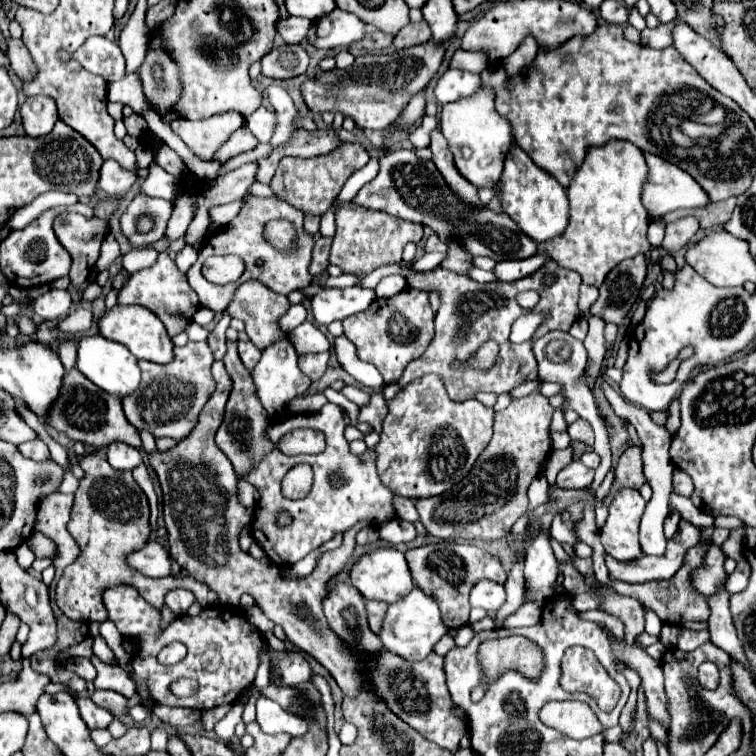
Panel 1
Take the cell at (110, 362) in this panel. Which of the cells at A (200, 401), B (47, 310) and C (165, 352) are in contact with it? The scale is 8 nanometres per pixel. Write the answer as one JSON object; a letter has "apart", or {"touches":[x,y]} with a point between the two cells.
{"A":{"touches":[139,380]},"B":"apart","C":{"touches":[120,343]}}

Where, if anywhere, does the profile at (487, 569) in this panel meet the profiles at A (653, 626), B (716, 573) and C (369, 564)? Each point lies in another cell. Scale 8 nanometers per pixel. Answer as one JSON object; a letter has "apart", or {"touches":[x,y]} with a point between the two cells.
{"A":"apart","B":"apart","C":{"touches":[408,568]}}

